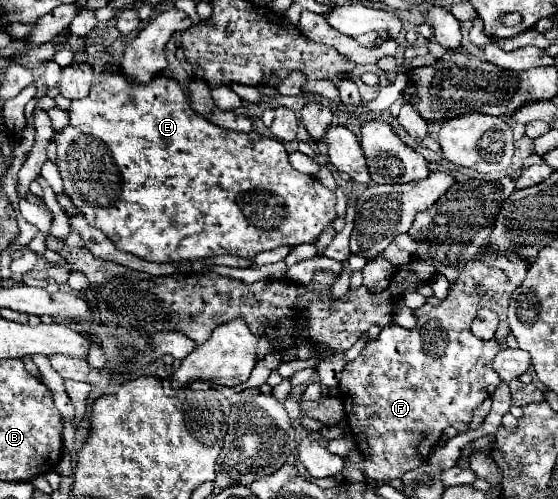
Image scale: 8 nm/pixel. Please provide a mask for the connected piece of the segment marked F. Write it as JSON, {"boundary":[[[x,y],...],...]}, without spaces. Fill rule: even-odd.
{"boundary":[[[485,251],[481,255],[475,255],[471,261],[467,261],[443,301],[437,305],[425,303],[423,307],[415,309],[417,327],[383,327],[379,337],[369,341],[361,349],[359,357],[345,365],[339,379],[339,397],[345,405],[355,445],[365,459],[363,469],[367,477],[387,483],[391,479],[401,479],[407,471],[419,467],[423,461],[427,461],[435,443],[441,439],[441,433],[447,427],[455,427],[457,423],[471,423],[475,409],[499,387],[501,379],[493,369],[493,359],[501,349],[507,347],[505,337],[511,333],[511,327],[507,323],[509,299],[511,293],[523,283],[527,269],[529,263],[523,261],[517,251]],[[487,303],[493,305],[499,315],[497,335],[491,341],[483,341],[471,333],[471,323],[477,311],[481,307],[487,307]]]}

